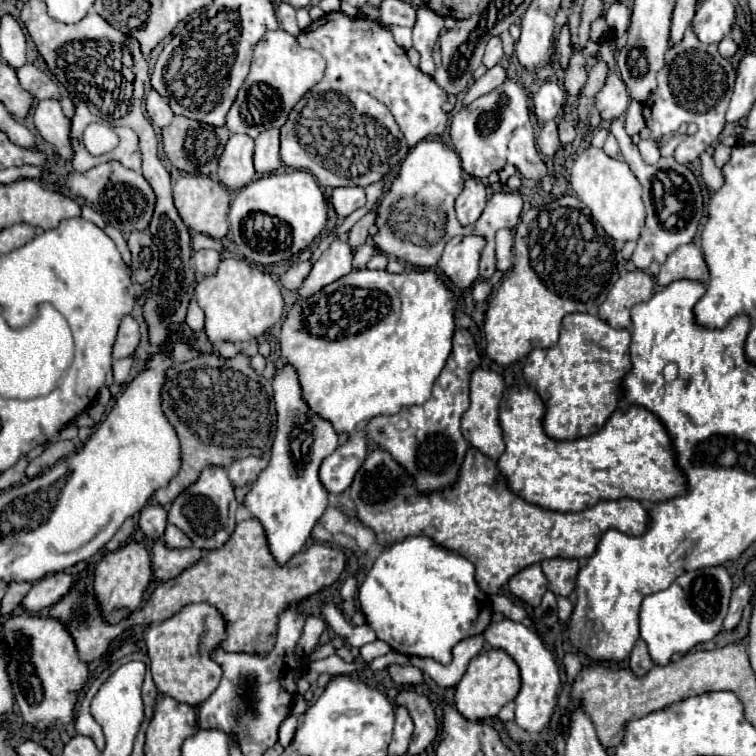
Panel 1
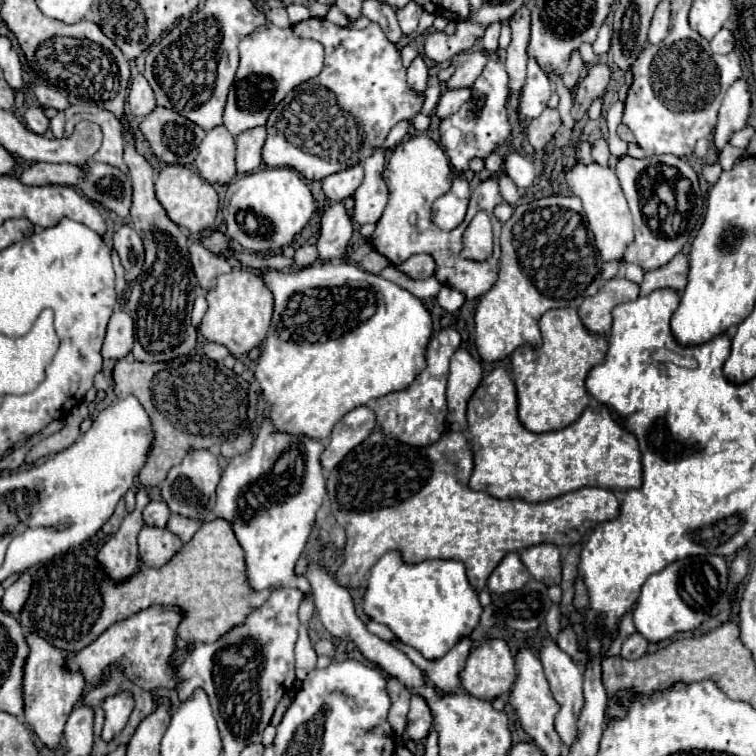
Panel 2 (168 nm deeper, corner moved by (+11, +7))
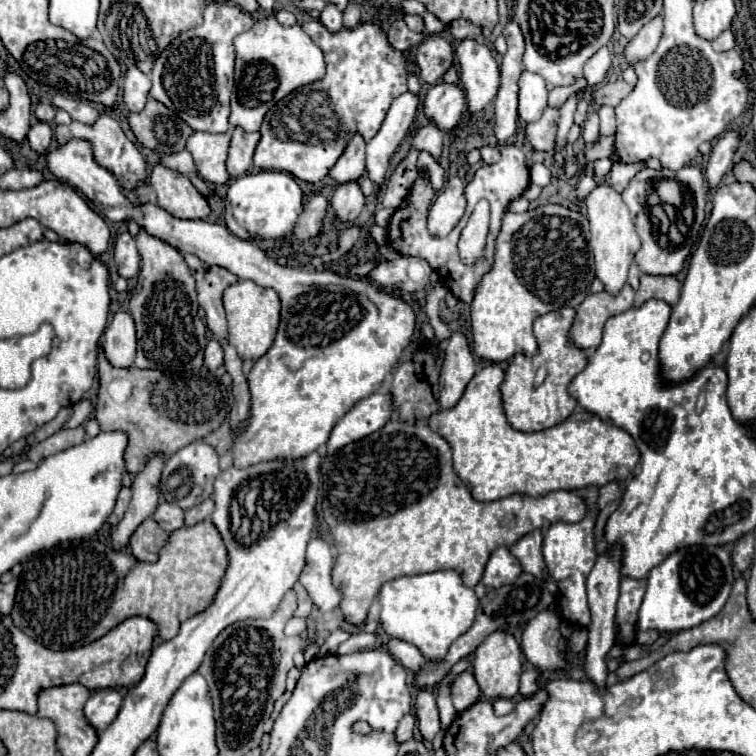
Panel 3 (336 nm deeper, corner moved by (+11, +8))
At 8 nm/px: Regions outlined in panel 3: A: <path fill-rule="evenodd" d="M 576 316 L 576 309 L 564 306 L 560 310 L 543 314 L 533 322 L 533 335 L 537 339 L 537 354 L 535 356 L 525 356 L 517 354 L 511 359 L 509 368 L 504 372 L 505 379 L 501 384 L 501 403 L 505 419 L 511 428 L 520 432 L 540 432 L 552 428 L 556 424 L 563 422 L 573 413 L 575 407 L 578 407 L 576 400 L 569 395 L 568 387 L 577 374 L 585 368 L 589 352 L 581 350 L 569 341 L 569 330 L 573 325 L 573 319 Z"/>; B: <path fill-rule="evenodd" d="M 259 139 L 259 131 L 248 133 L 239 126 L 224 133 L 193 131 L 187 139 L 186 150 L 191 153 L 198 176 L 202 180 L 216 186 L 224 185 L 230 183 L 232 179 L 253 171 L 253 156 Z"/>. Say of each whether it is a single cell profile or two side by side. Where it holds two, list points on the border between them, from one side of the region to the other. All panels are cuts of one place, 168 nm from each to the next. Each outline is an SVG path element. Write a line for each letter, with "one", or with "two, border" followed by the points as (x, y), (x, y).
A: one
B: two, border (231, 131), (225, 161), (226, 171), (231, 179)

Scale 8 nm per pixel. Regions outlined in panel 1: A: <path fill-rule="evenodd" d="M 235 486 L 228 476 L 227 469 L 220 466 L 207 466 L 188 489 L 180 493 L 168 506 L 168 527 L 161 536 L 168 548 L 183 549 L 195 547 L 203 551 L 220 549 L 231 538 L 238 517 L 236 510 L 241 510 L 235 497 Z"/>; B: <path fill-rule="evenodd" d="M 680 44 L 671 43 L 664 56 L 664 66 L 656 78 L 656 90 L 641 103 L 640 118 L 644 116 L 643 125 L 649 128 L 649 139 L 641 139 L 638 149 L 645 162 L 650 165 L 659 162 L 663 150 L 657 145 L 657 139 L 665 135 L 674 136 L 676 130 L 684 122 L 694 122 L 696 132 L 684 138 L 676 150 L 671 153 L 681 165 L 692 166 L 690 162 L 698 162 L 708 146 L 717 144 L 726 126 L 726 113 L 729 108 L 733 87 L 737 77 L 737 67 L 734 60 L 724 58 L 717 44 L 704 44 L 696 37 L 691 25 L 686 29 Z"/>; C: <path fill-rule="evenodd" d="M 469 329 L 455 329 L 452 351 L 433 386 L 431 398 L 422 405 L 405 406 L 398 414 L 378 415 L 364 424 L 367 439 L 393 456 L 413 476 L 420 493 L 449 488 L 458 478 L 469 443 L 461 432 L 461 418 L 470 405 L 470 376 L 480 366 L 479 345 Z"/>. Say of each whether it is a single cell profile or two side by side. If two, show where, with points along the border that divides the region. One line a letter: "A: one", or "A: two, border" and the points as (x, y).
A: two, border (169, 524), (172, 523), (181, 529), (189, 537), (193, 546)
B: one
C: one

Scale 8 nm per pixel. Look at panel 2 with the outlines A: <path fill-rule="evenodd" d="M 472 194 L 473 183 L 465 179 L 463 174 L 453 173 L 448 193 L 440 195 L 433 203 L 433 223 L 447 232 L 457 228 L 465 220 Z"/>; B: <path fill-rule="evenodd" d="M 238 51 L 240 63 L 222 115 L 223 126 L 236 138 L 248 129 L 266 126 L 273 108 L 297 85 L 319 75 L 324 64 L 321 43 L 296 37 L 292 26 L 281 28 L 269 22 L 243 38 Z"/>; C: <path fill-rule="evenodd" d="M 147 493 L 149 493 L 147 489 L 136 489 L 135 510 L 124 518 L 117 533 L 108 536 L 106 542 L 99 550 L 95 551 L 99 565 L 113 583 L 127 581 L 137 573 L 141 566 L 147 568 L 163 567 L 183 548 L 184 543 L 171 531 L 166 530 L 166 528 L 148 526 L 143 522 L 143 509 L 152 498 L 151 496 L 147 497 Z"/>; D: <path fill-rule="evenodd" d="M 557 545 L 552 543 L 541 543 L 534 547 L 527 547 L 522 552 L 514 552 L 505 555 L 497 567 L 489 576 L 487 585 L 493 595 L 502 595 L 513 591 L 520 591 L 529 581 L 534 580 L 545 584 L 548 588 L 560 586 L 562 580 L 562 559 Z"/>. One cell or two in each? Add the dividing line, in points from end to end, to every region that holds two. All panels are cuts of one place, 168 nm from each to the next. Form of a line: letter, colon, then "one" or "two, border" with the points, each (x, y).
A: one
B: one
C: two, border (144, 524), (137, 536), (138, 557), (141, 565)
D: two, border (520, 552), (519, 558), (532, 579)

